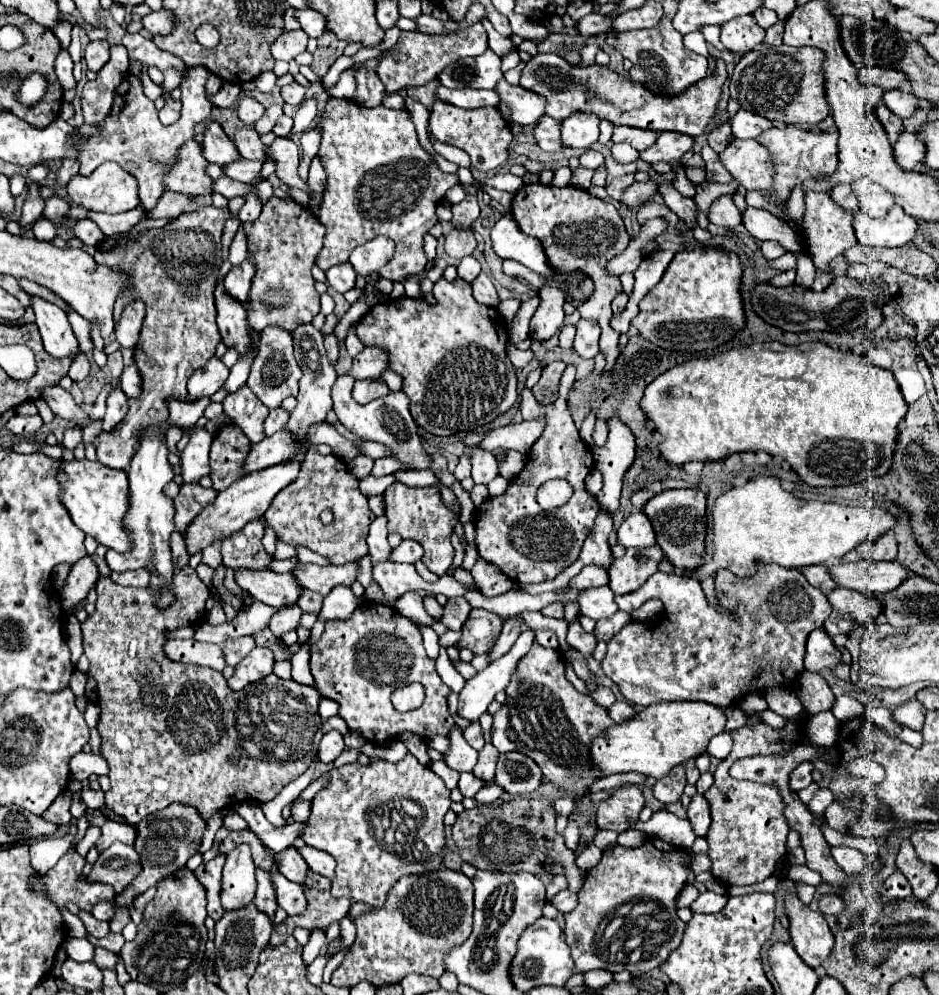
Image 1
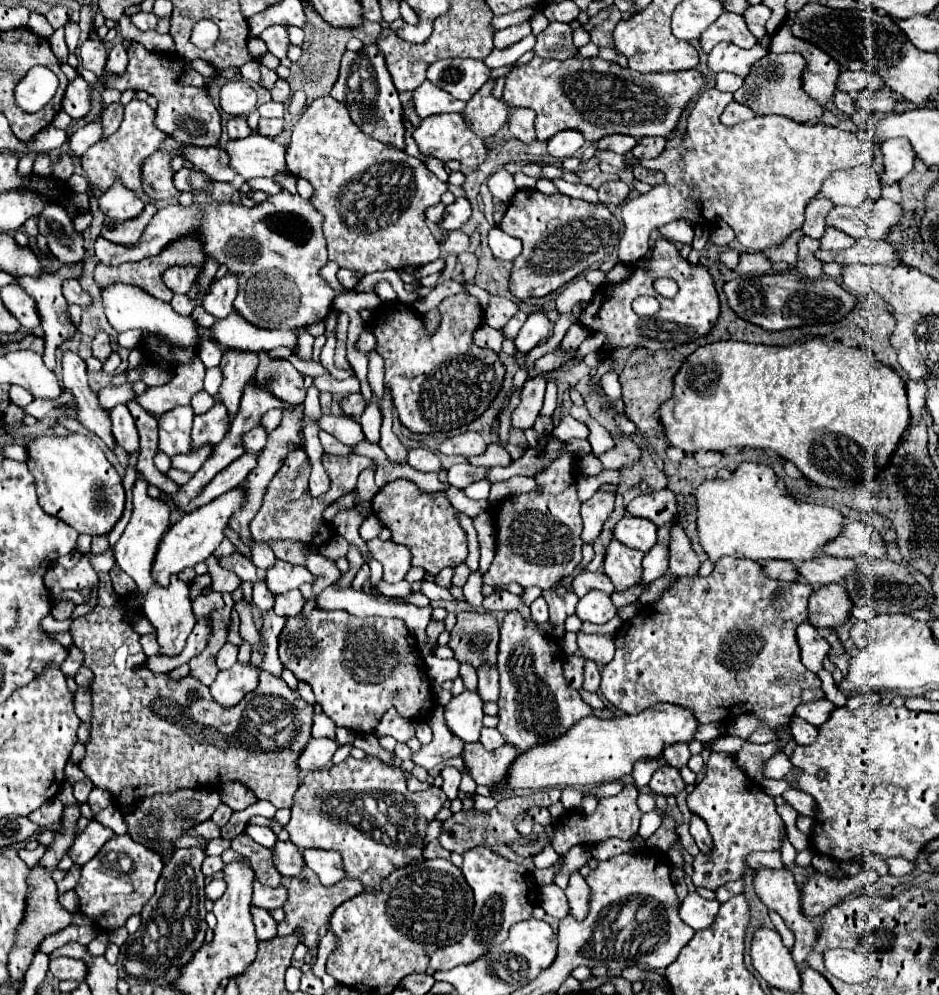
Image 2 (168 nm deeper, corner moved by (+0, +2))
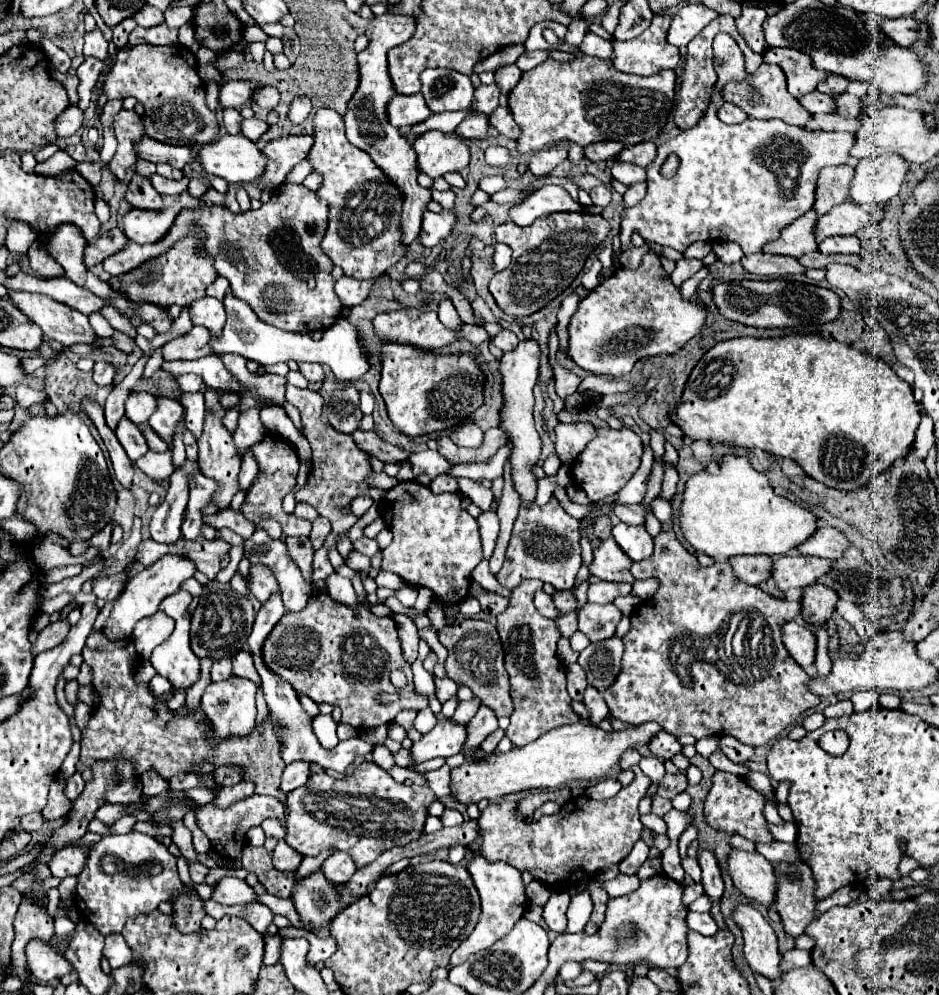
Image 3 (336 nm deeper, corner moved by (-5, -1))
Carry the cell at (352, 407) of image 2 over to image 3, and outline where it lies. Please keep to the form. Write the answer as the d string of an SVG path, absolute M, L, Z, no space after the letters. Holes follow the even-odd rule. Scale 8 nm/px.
M354 386L336 390L326 408L328 422L332 424L332 428L344 434L352 434L362 420L362 412L358 406L360 406L360 398Z

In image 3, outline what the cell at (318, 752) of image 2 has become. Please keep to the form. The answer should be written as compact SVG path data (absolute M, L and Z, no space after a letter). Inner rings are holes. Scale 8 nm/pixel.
M292 762L286 766L284 774L282 774L282 782L280 782L280 790L284 790L286 794L304 786L304 782L310 776L310 764L306 762Z

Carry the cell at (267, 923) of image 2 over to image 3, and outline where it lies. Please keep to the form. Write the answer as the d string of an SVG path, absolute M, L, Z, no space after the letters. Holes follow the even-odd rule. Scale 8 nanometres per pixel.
M266 936L266 954L264 954L264 964L272 966L278 962L280 958L280 938L278 936Z

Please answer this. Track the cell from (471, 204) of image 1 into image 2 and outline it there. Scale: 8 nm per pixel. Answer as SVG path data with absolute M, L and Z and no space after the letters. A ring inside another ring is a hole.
M459 197L459 199L455 199L455 203L445 207L445 215L443 215L441 227L445 231L459 229L465 221L469 221L469 217L471 217L471 203L465 197Z

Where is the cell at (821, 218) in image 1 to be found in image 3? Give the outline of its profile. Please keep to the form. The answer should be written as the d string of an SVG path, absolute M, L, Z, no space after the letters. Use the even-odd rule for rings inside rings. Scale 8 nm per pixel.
M830 236L818 246L818 250L822 254L858 254L860 240L856 236Z

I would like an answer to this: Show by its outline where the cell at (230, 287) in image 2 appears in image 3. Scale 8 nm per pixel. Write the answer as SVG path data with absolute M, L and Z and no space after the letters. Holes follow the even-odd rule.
M200 298L196 302L188 304L190 310L190 320L194 326L204 326L212 336L220 336L224 322L226 322L226 312L224 304L216 298Z

